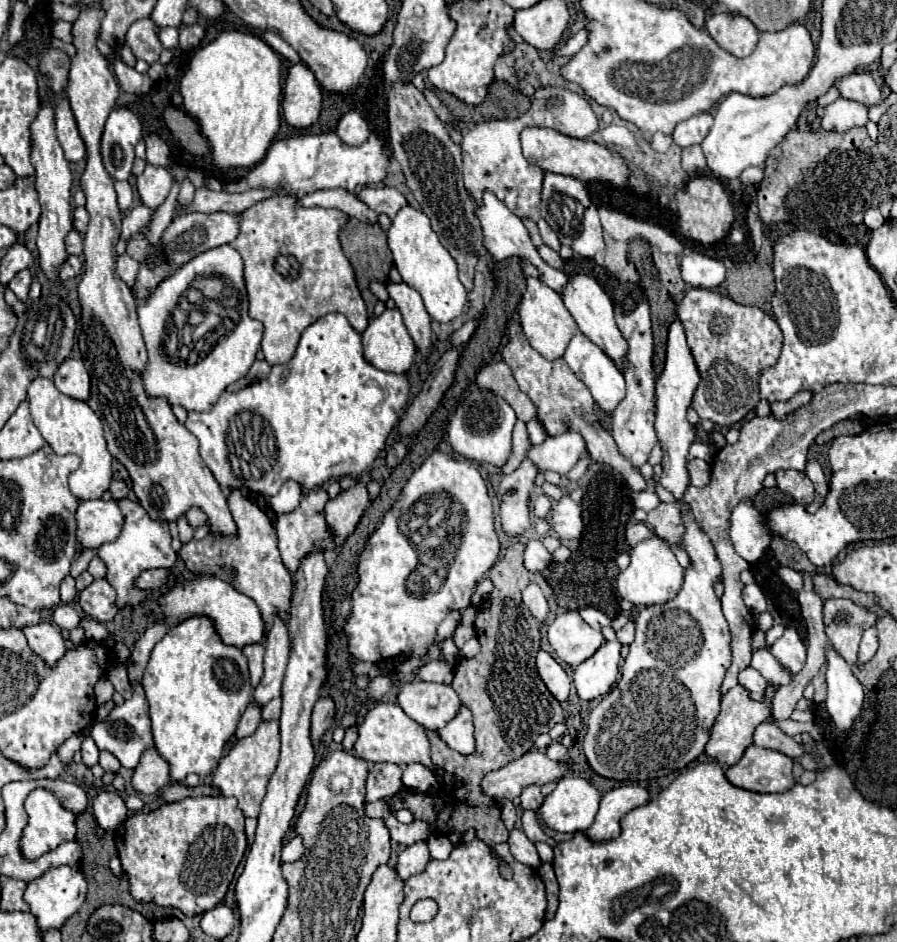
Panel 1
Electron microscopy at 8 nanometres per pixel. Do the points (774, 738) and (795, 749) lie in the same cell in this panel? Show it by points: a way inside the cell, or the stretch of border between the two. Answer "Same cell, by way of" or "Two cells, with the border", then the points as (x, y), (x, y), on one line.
Same cell, by way of (785, 741)

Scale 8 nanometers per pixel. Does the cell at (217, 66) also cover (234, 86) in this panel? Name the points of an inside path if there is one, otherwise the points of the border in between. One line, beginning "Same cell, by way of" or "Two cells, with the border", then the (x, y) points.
Same cell, by way of (227, 76)

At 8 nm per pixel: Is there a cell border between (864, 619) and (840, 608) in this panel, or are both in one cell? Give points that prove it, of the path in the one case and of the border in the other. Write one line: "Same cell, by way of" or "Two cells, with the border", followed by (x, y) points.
Same cell, by way of (852, 608)

